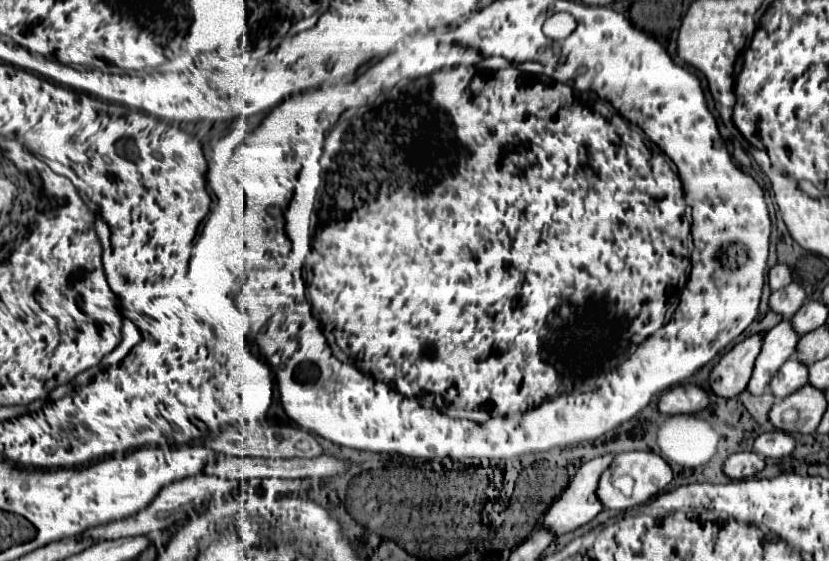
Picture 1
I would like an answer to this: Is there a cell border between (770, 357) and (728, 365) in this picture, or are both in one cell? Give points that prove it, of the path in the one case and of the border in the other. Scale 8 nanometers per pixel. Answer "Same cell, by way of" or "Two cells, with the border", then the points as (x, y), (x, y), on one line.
Two cells, with the border (747, 389), (749, 380), (751, 379), (755, 367), (757, 356), (759, 356), (761, 348), (763, 347), (763, 338), (766, 333)

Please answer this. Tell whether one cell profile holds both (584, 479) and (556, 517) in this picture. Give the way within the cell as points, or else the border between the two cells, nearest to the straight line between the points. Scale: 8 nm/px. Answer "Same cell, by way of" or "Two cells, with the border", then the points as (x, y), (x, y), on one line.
Same cell, by way of (573, 502)

